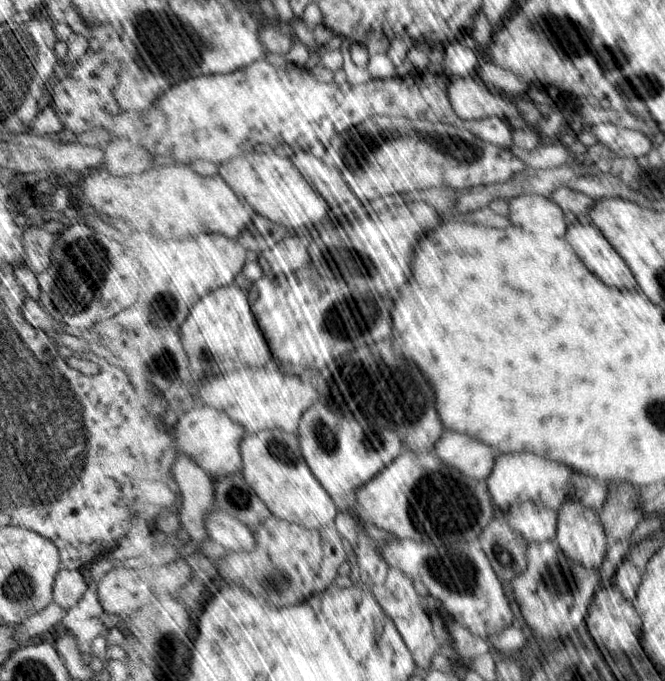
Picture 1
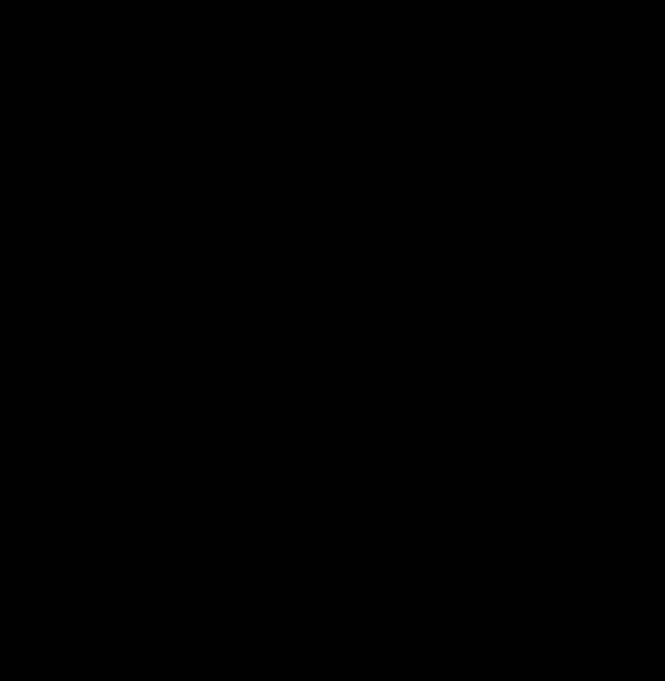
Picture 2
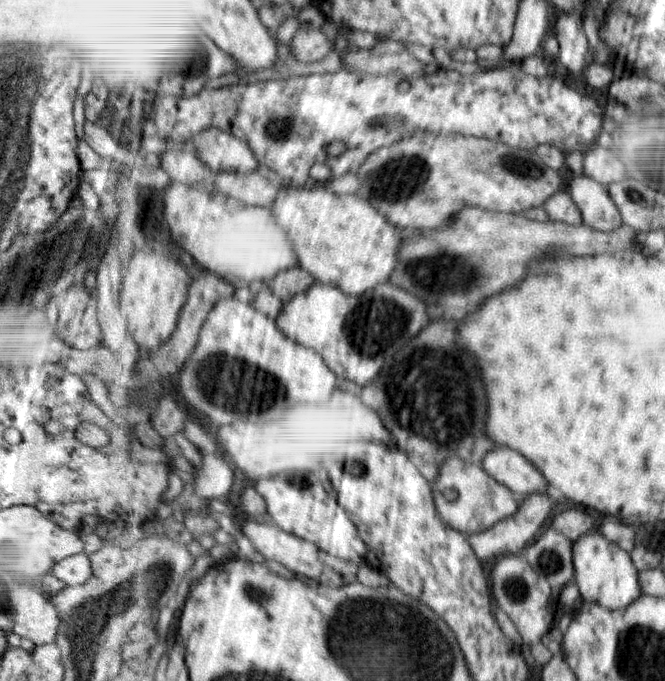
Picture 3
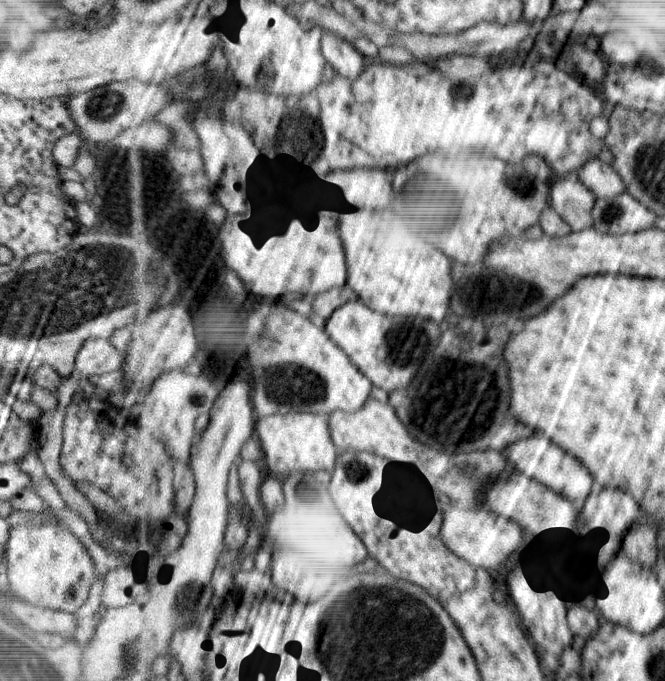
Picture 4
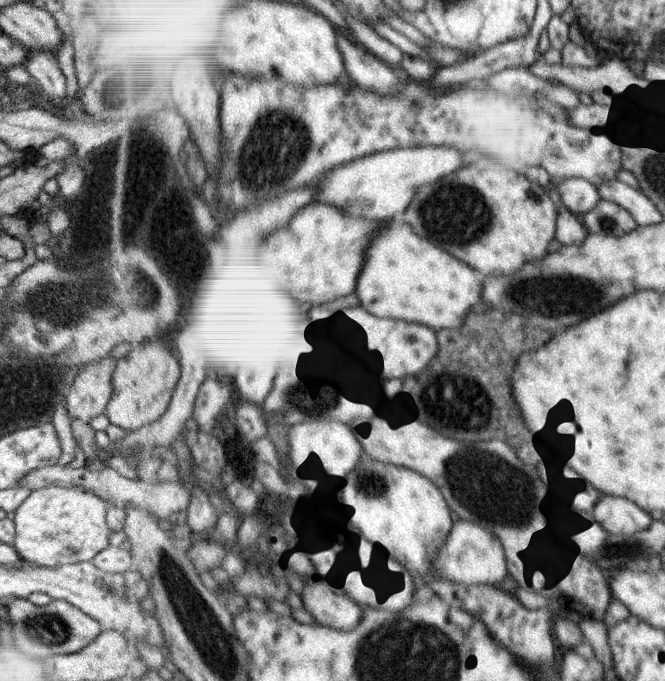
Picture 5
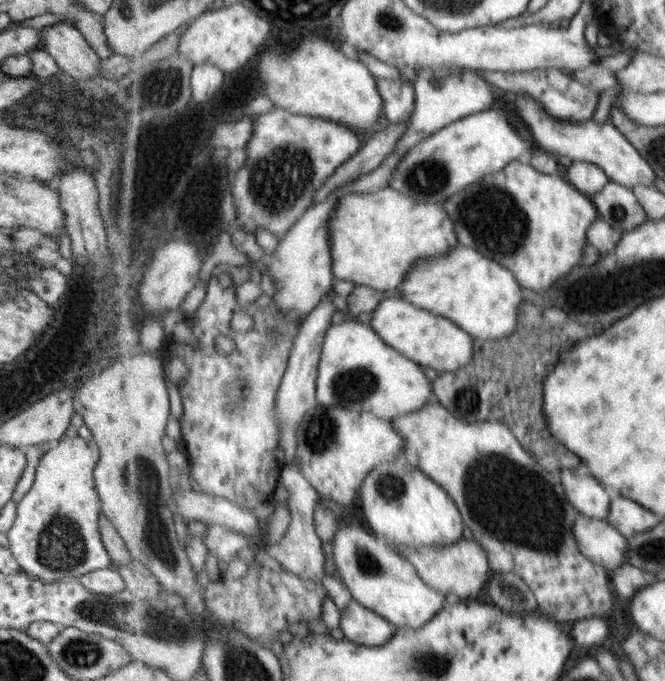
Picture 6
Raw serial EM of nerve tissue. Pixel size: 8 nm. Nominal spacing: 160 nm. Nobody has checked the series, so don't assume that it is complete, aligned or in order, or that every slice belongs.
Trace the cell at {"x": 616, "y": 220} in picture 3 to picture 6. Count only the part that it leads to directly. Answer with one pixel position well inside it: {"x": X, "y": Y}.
{"x": 587, "y": 177}

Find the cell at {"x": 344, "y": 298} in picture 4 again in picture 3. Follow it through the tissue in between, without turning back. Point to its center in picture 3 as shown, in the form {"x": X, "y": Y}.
{"x": 286, "y": 285}

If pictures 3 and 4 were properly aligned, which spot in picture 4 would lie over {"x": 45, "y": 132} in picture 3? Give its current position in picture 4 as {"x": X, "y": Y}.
{"x": 31, "y": 169}

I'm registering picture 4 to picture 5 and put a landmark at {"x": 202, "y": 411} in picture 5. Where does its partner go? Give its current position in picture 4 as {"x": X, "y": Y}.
{"x": 211, "y": 394}

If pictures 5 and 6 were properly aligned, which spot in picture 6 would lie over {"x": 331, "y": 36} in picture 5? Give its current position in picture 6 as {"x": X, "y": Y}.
{"x": 331, "y": 49}

